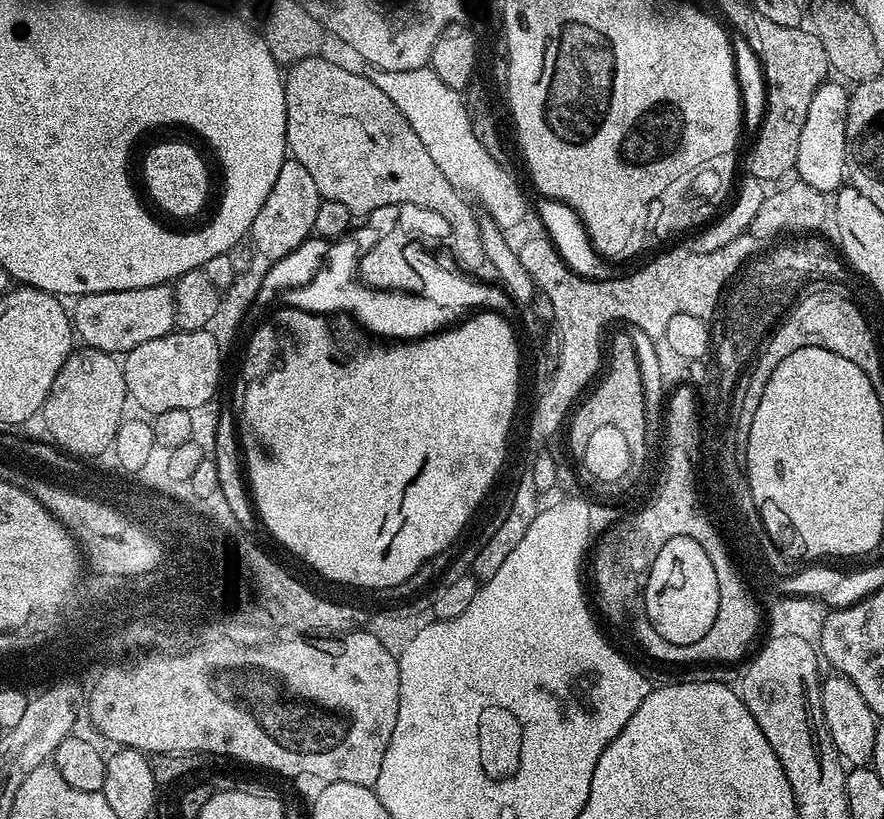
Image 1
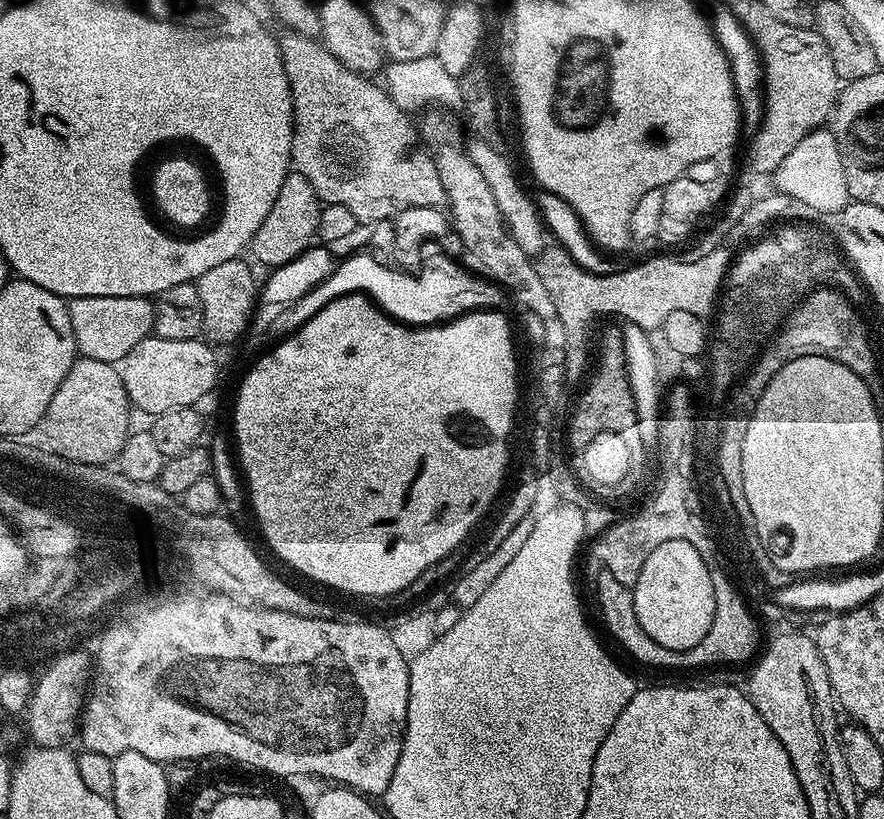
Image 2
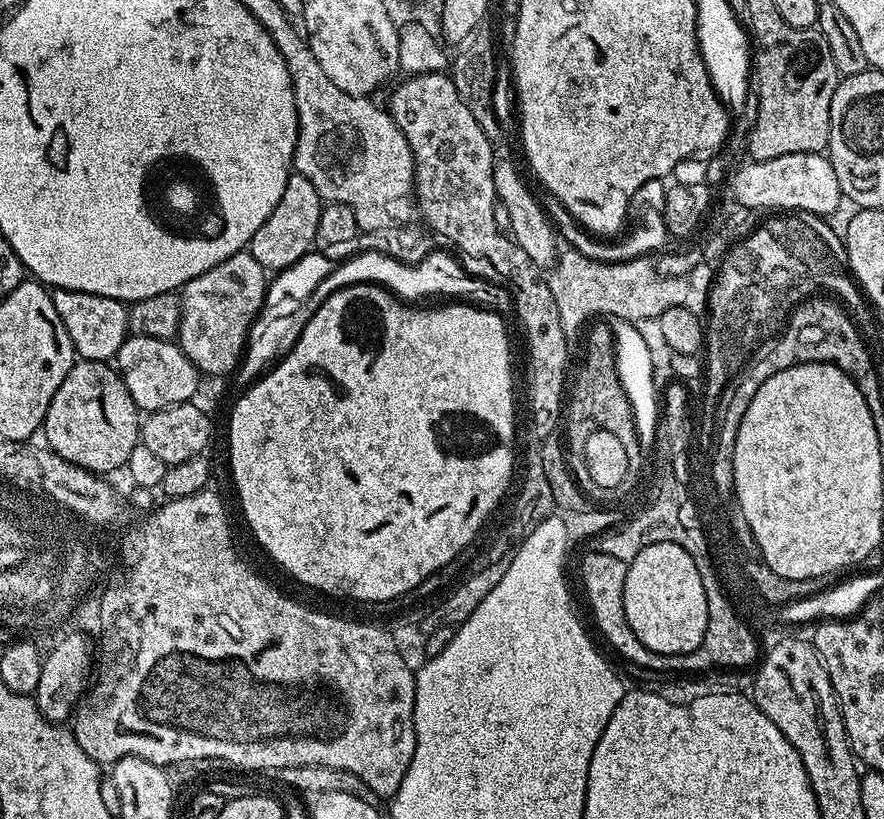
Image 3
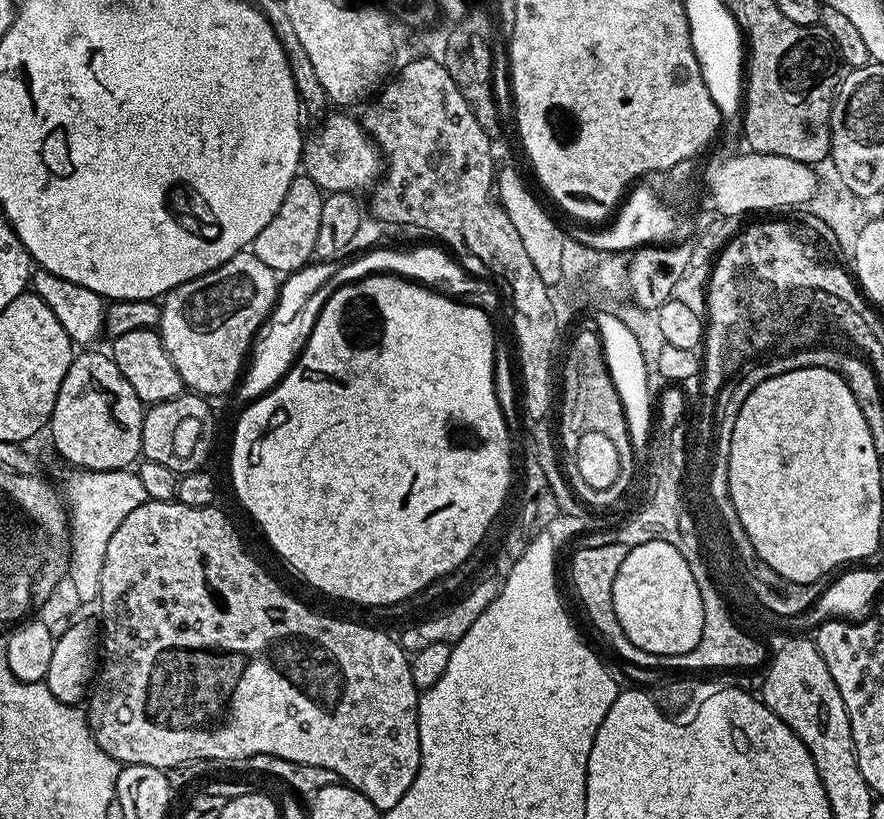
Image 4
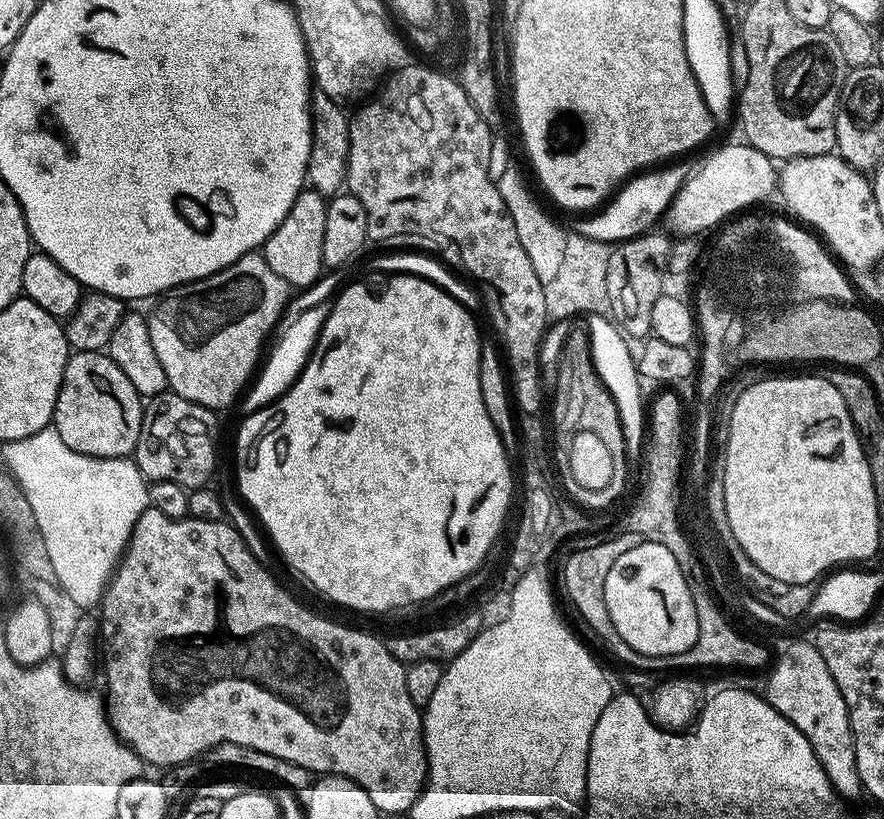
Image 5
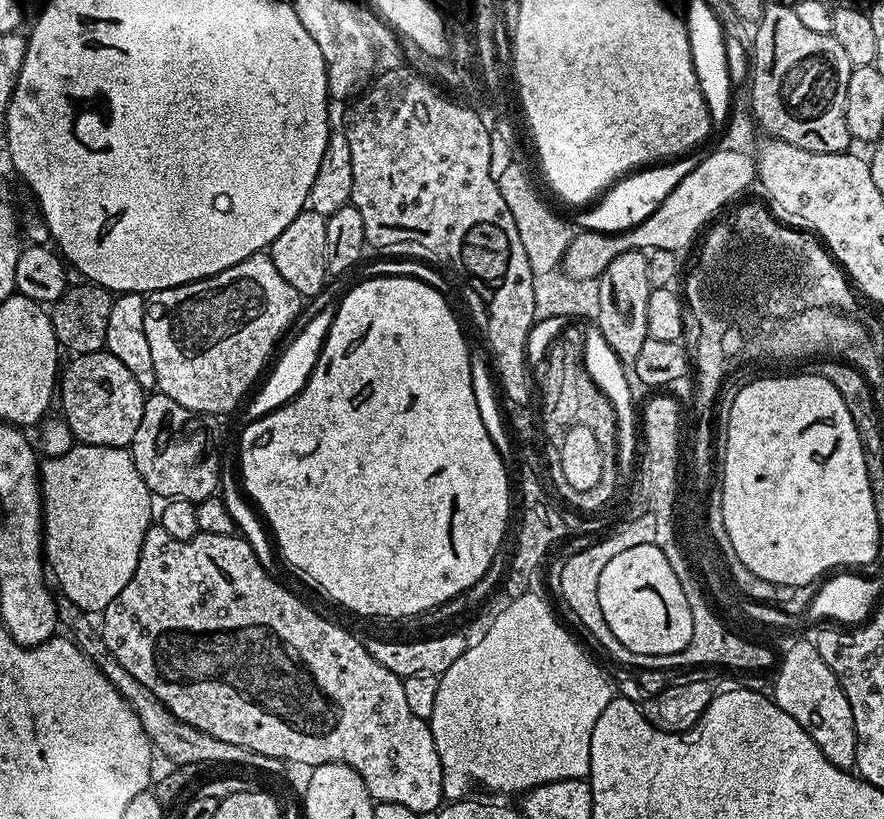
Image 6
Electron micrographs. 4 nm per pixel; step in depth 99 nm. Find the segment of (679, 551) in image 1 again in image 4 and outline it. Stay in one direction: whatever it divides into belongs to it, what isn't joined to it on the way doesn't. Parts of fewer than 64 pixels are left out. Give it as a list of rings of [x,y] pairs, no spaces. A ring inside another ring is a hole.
[[[642,541],[624,552],[622,566],[618,566],[618,578],[614,578],[614,614],[618,614],[620,628],[635,648],[641,648],[644,652],[649,652],[655,656],[678,656],[694,650],[698,646],[698,640],[702,635],[702,595],[698,592],[698,585],[694,582],[693,575],[686,564],[686,559],[670,543],[666,541]]]

